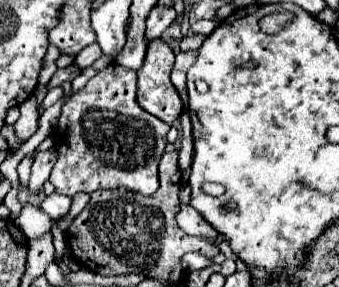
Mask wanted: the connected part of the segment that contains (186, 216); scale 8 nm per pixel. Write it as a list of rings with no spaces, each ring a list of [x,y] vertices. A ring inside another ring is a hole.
[[[182,204],[182,208],[176,214],[176,220],[178,220],[178,228],[190,236],[202,236],[206,240],[214,240],[218,236],[218,232],[214,228],[210,228],[210,224],[206,224],[206,220],[202,220],[200,212],[196,212],[190,206]]]

